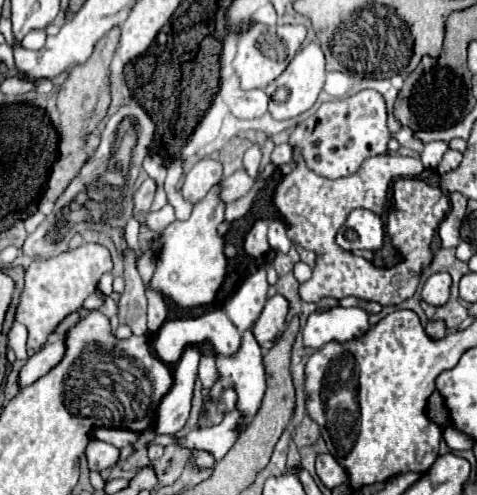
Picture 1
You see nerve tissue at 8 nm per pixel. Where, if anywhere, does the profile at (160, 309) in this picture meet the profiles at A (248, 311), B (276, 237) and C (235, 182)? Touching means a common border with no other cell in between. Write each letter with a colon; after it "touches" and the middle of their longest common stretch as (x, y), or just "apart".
A: apart
B: apart
C: apart

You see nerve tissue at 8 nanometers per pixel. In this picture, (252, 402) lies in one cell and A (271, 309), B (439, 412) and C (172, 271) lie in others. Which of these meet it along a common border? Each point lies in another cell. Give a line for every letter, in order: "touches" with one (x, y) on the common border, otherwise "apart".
A: touches (256, 339)
B: apart
C: apart

